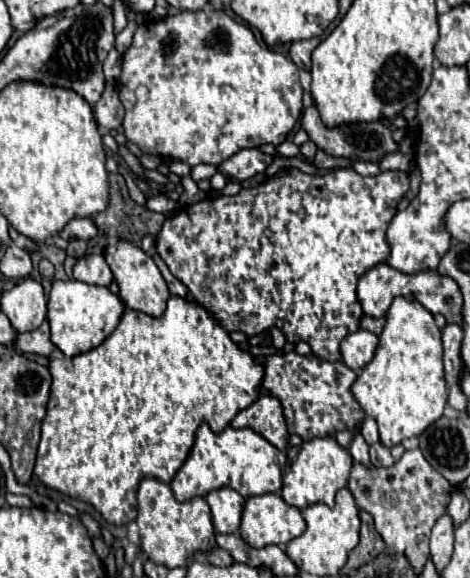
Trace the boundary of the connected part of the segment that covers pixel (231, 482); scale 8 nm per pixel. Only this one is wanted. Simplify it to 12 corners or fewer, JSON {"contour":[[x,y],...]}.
{"contour":[[204,422],[170,486],[280,492],[286,454],[252,428]]}

